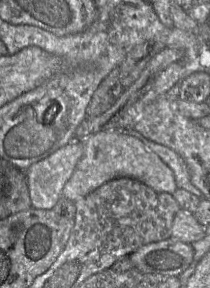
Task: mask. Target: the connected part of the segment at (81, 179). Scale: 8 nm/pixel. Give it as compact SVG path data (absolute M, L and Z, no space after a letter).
M121 129L100 131L82 139L81 142L83 155L63 187L62 197L65 199L75 202L104 183L118 177L136 179L157 192L173 194L178 189L171 168L157 154L150 151L142 141L126 131Z

